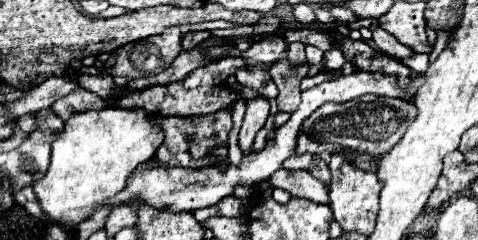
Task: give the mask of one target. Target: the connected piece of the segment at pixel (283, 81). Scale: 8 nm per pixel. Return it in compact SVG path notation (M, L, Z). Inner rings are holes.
M288 59L270 65L268 73L278 87L278 107L284 113L294 113L300 105L300 81L308 75L310 65L292 65Z

